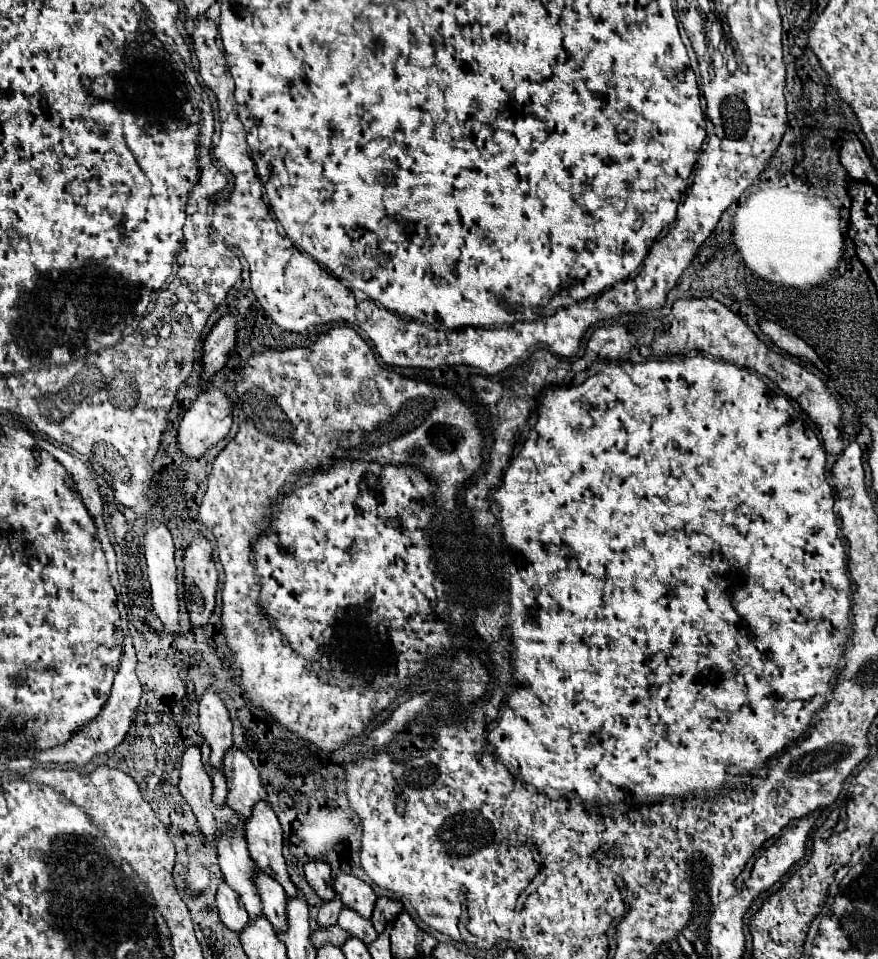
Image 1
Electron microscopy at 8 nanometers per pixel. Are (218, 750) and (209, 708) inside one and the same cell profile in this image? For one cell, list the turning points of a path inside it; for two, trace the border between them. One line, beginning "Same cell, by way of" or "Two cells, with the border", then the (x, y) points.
Same cell, by way of (215, 728)

